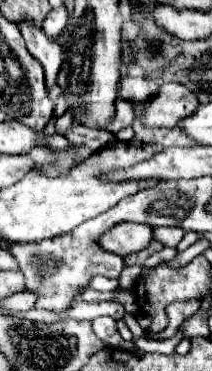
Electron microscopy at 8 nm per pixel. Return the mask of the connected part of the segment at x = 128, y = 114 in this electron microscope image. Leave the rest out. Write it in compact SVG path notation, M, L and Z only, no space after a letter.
M117 97L117 101L115 101L115 105L117 105L117 115L115 115L115 123L111 125L111 133L119 133L121 129L125 129L125 127L131 127L131 123L133 123L133 111L131 111L131 103L127 103L125 99L119 99Z

